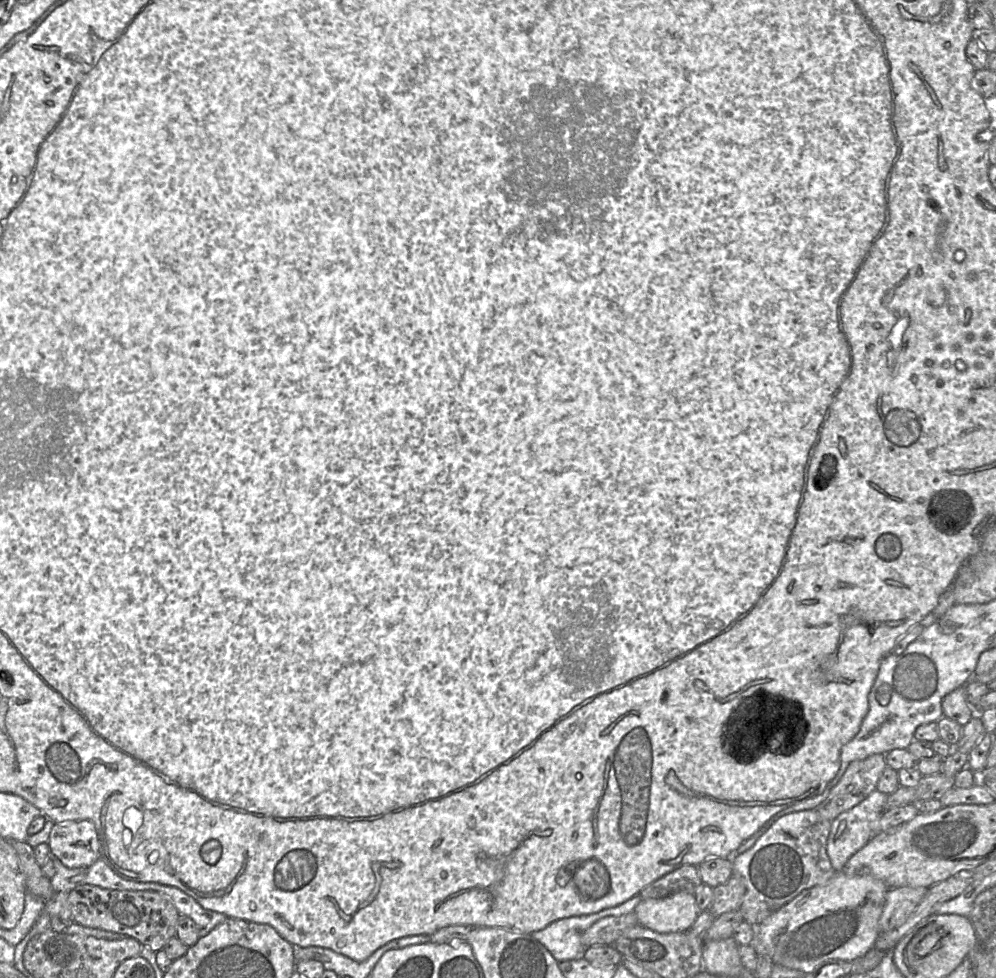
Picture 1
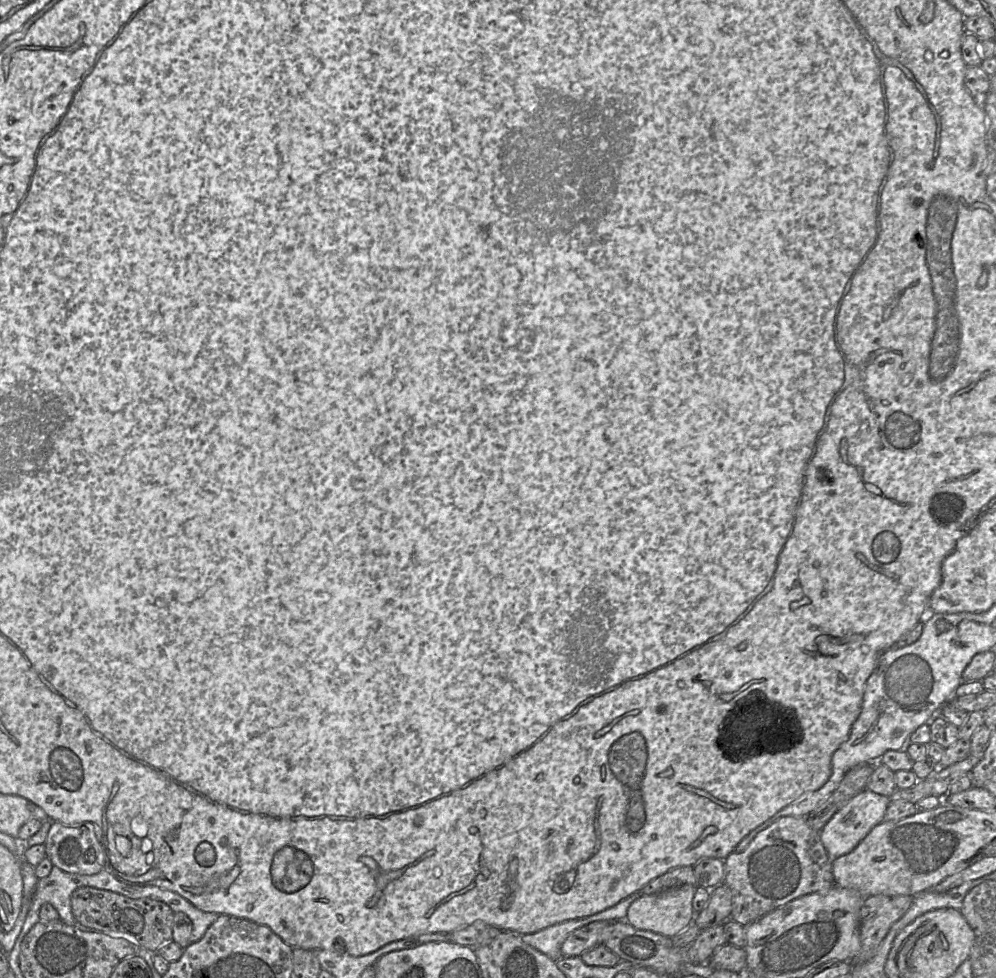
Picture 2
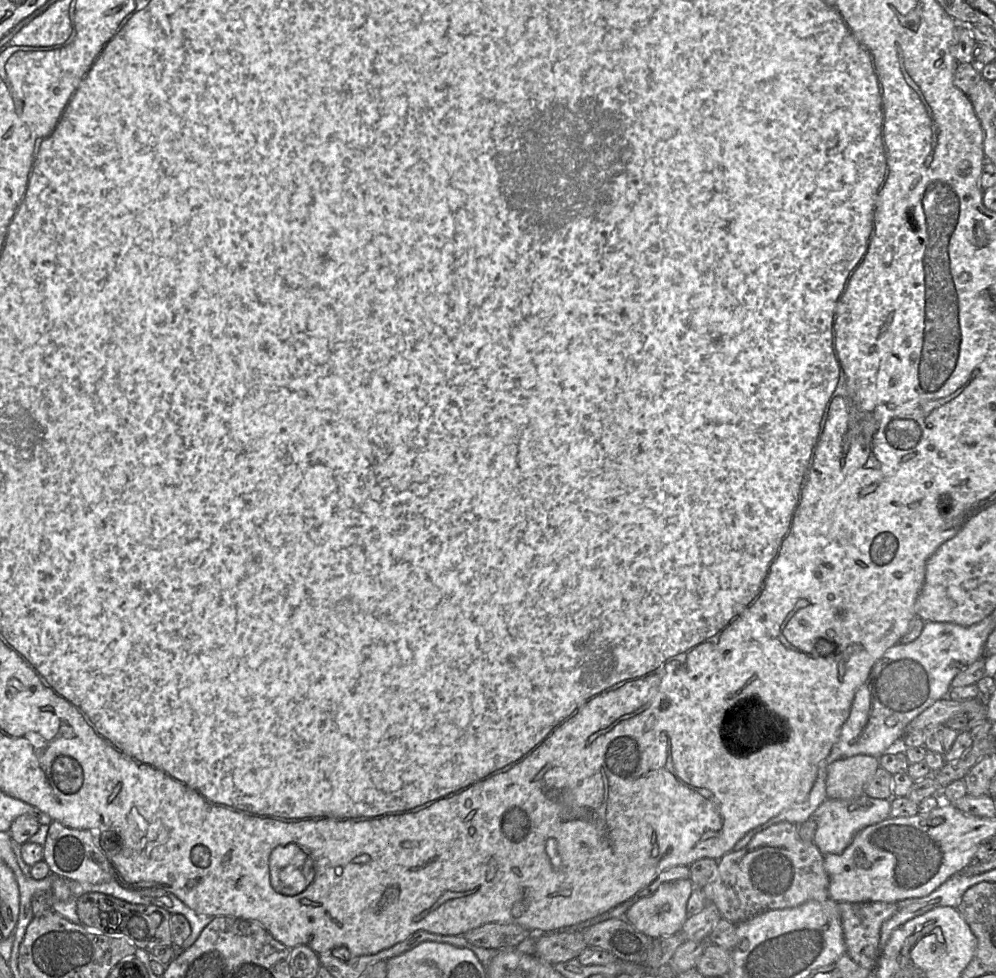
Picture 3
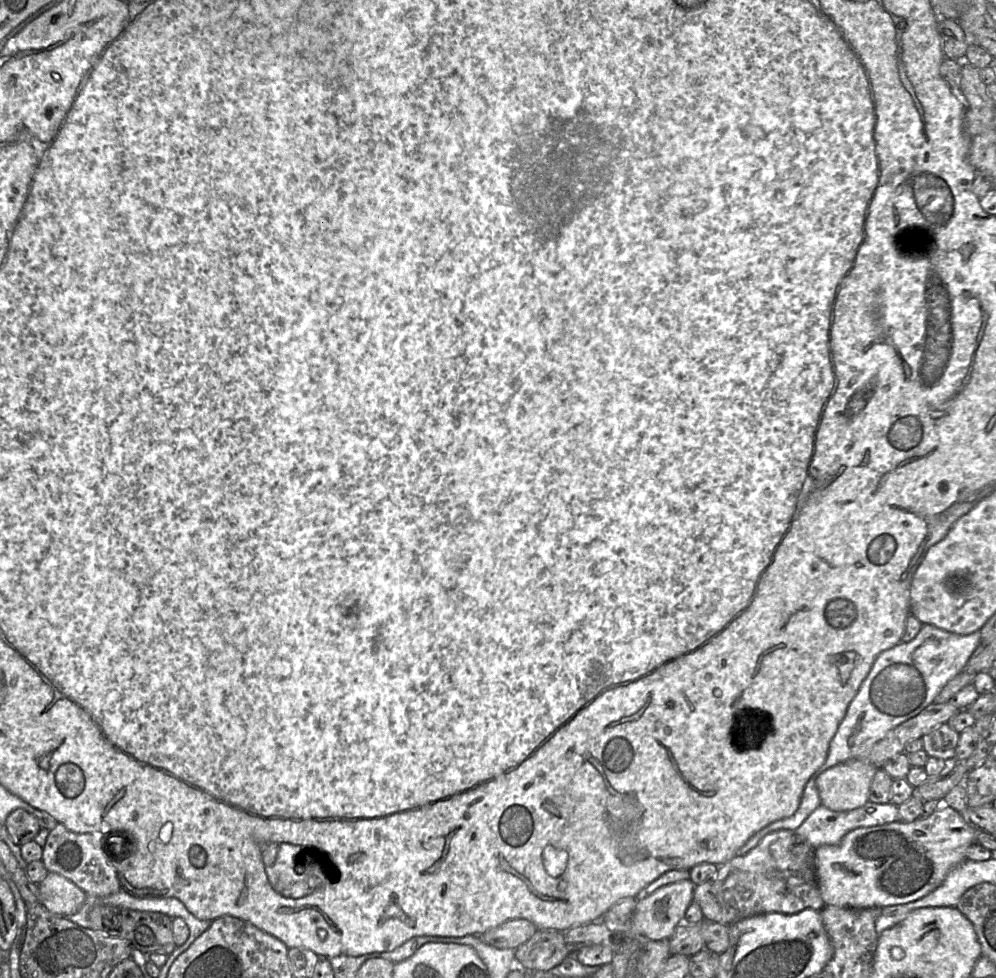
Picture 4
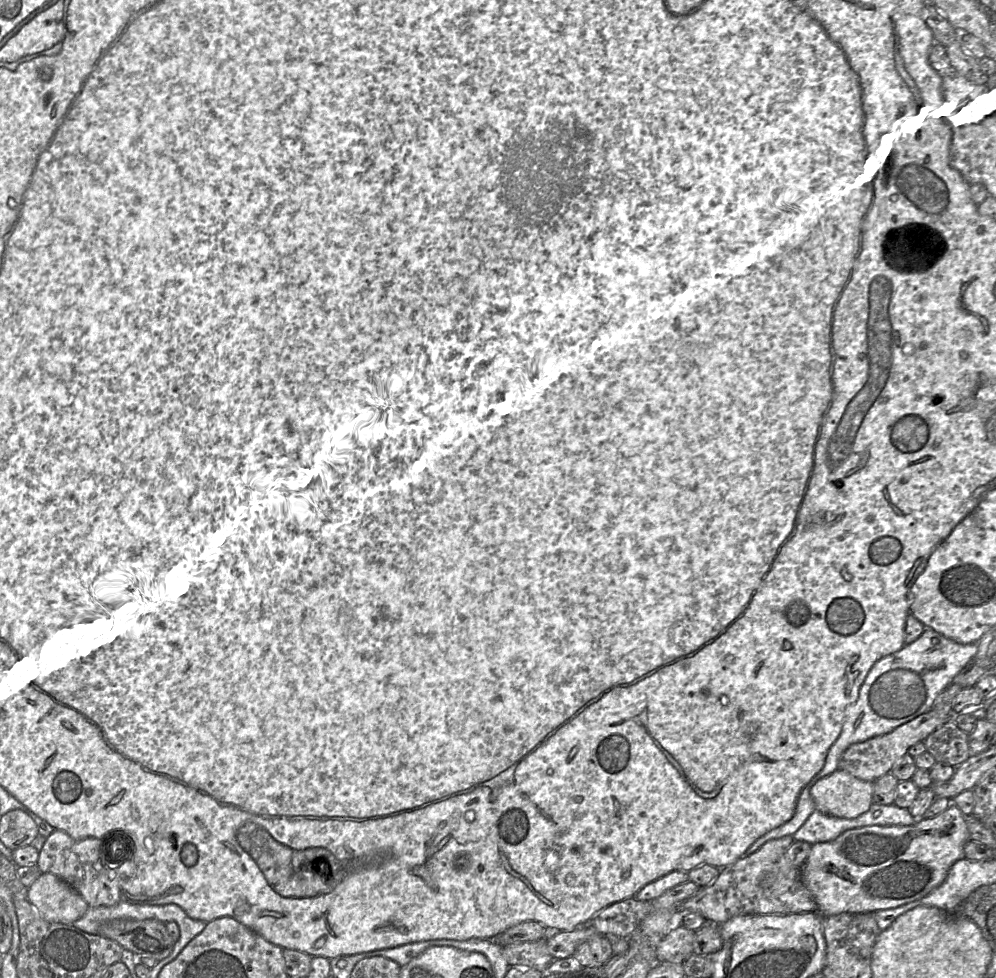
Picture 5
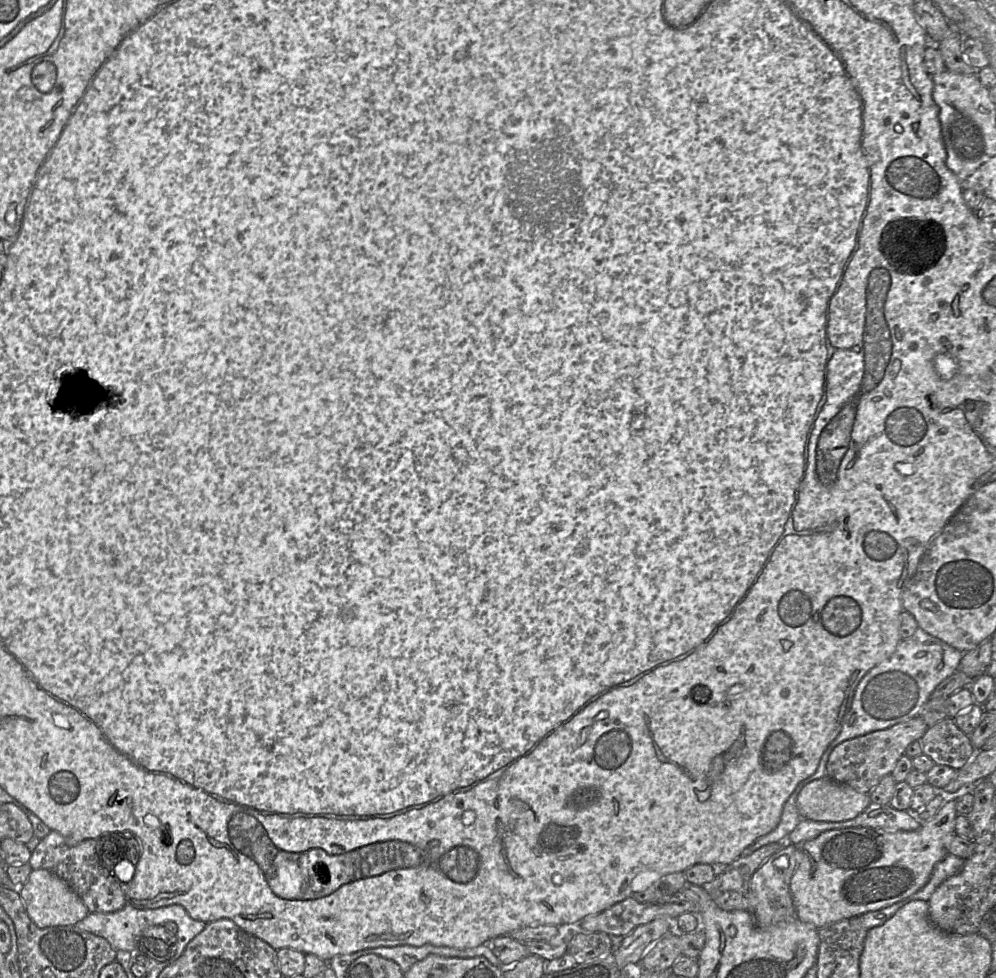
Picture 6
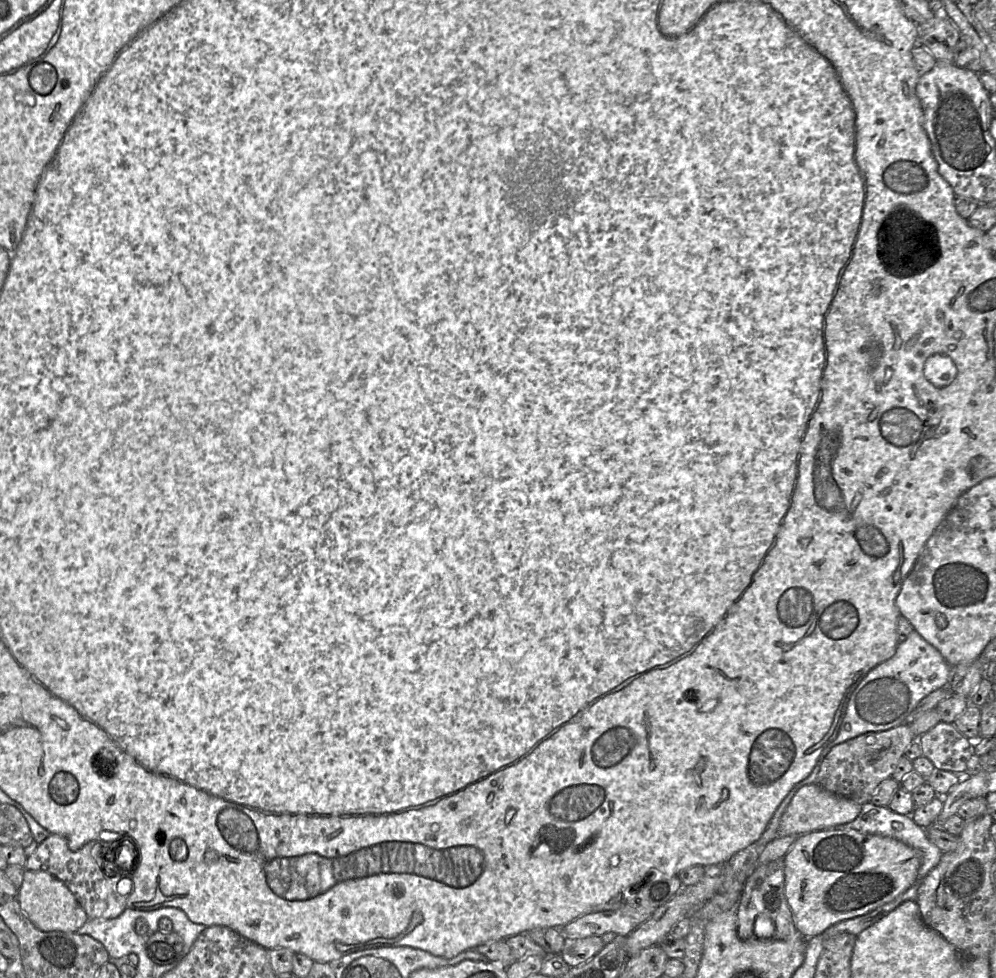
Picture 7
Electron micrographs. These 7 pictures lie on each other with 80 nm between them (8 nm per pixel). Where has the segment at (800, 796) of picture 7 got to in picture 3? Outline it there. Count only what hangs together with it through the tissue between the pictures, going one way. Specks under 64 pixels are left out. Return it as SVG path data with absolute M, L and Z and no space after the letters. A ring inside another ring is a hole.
M856 755L836 760L827 767L827 799L854 800L865 794L865 786L880 767L879 759Z

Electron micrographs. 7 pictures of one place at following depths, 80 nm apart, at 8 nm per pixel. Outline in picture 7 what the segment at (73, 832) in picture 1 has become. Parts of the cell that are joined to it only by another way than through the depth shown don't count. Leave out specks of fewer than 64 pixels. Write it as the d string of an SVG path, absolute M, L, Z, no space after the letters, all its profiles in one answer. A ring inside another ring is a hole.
M50 834L26 860L24 868L32 871L45 871L62 881L73 893L85 910L88 918L114 919L127 908L127 898L131 891L132 880L105 875L105 860L114 863L114 853L104 856L96 840L90 841L73 851L65 838Z

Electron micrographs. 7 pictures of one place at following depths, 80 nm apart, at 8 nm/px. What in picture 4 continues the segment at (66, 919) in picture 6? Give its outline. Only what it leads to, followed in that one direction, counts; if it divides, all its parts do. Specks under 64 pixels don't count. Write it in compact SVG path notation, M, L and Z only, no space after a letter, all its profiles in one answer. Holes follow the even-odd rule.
M48 872L39 883L40 903L51 913L68 917L80 910L86 901L85 892L72 881Z

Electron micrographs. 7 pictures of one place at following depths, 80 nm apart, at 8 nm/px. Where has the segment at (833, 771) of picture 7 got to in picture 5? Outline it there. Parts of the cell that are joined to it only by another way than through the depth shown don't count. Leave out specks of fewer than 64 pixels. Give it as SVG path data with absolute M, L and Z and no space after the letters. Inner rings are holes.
M930 710L894 728L888 733L872 737L863 742L851 744L841 755L838 769L860 780L873 783L878 778L887 774L895 762L906 754L907 749L911 745L923 741L932 731L947 720L938 717Z

